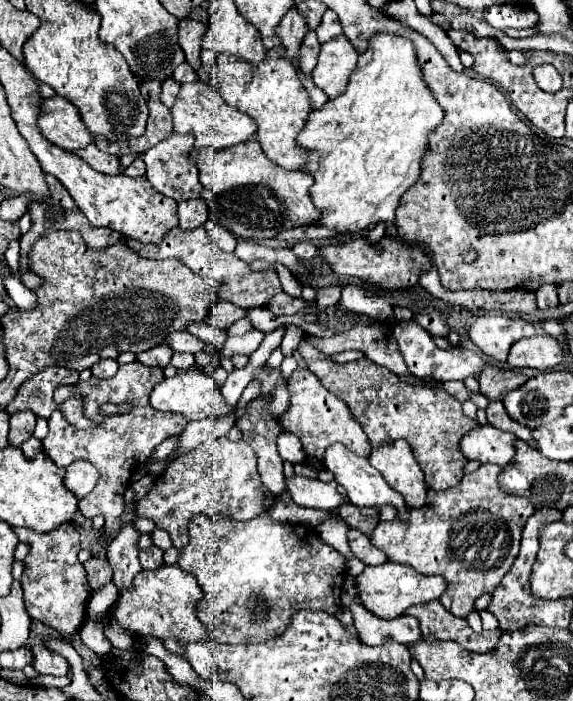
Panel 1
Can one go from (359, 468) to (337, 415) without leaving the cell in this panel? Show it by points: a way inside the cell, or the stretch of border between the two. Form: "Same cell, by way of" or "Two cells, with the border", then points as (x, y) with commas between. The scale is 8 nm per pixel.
Two cells, with the border (324, 464), (324, 456), (327, 449), (335, 443), (342, 443), (348, 450), (356, 453), (360, 458), (368, 458)

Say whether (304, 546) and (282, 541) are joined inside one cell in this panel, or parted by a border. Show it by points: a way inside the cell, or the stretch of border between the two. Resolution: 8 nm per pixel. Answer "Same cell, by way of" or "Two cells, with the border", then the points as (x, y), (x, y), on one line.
Same cell, by way of (294, 541)

